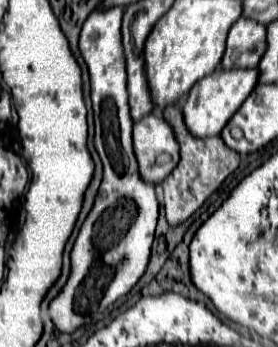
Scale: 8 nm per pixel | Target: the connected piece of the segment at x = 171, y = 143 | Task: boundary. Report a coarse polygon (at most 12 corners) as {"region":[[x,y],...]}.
{"region":[[158,113],[134,123],[142,179],[162,183],[180,161]]}

